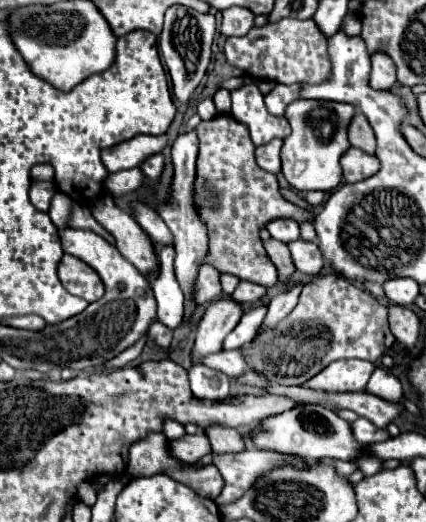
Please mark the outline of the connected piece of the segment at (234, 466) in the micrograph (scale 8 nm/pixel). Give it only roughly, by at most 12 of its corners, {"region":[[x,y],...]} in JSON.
{"region":[[247,447],[213,465],[225,479],[217,505],[239,499],[259,475],[301,457]]}

